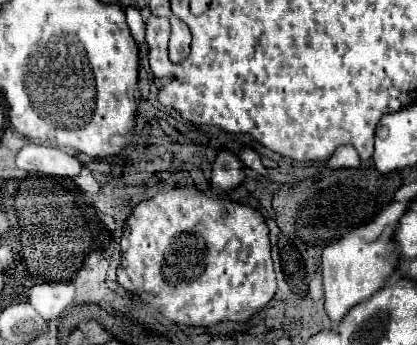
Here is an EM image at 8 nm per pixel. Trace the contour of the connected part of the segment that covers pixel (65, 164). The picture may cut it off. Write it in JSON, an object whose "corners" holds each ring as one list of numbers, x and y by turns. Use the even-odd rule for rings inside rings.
{"corners":[[34,143,24,146,19,151,17,164,18,168,24,168,30,175,64,176,64,178,78,176,82,168,80,160,74,154]]}

